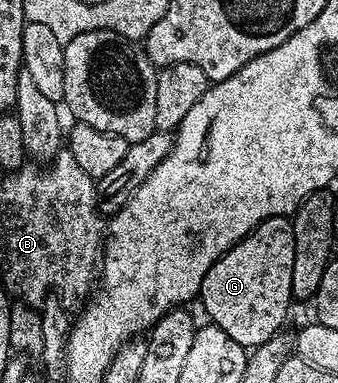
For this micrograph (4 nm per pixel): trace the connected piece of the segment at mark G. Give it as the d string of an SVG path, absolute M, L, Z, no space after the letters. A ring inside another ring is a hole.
M278 215L259 223L205 273L197 296L214 326L220 327L244 349L254 349L284 330L287 310L293 306L293 253L291 219Z

